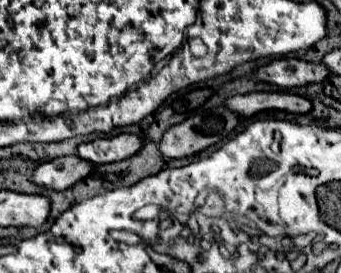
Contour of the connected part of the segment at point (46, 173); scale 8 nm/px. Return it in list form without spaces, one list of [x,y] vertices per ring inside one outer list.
[[[63,156],[51,162],[45,162],[33,170],[31,182],[49,188],[49,190],[65,190],[75,182],[83,180],[91,172],[91,164],[77,156]]]

